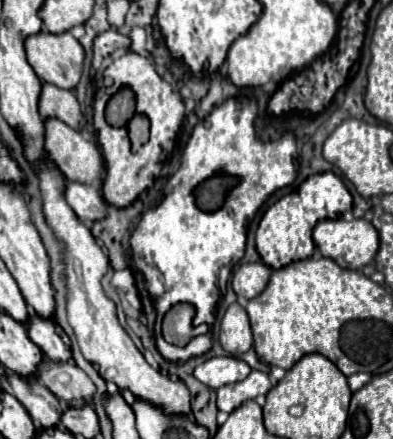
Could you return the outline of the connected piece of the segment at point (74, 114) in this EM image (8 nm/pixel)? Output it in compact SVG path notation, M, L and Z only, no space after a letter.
M43 82L43 88L41 88L39 114L43 120L51 118L51 116L59 118L71 128L77 128L77 124L81 120L81 110L79 110L75 92L57 88L57 86L47 84L47 82Z

